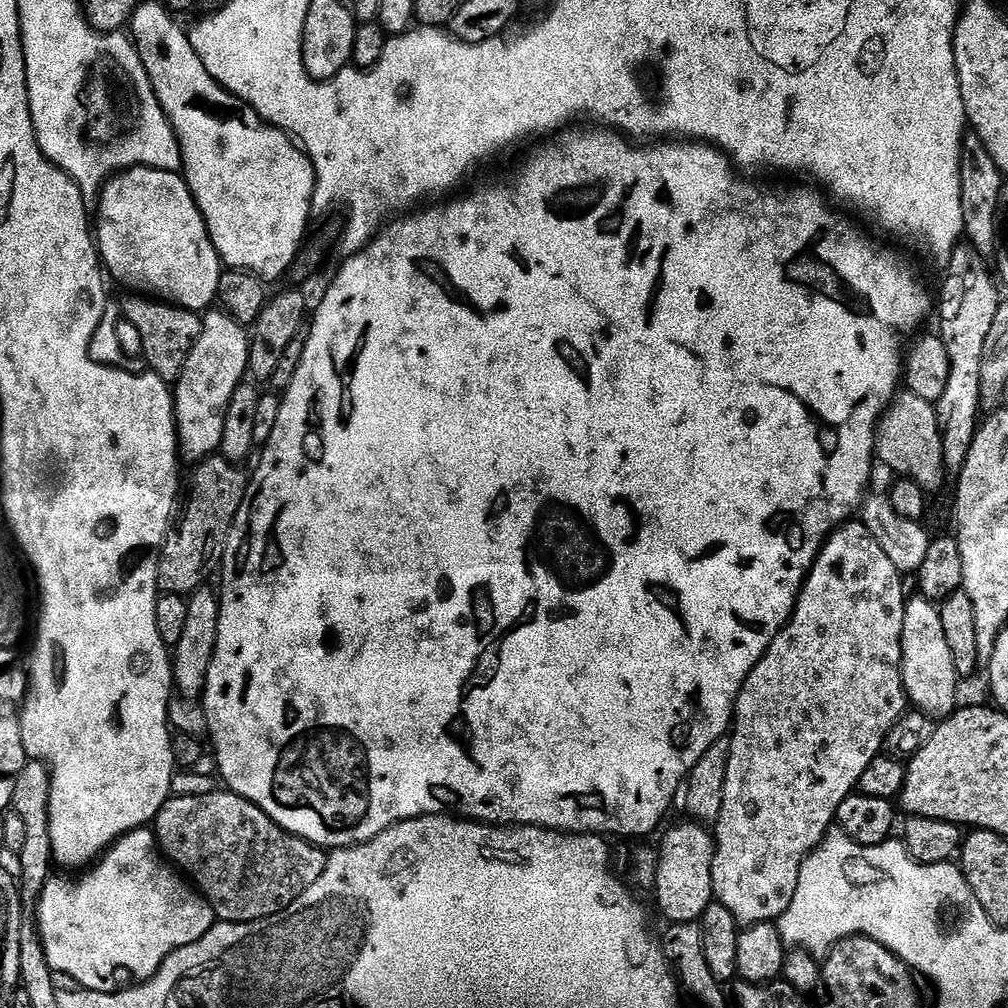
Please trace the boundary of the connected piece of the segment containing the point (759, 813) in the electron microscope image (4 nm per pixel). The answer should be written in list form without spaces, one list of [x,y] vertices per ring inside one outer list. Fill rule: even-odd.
[[[848,522],[836,529],[824,542],[820,555],[808,571],[808,578],[804,582],[804,589],[796,599],[796,609],[792,611],[792,619],[788,625],[776,635],[774,642],[768,647],[768,652],[750,670],[746,682],[740,687],[736,699],[734,723],[730,729],[731,742],[728,765],[726,766],[726,790],[722,798],[722,814],[714,825],[714,839],[716,853],[712,863],[712,894],[715,903],[726,906],[730,914],[742,926],[749,924],[766,924],[779,921],[780,915],[794,902],[794,890],[798,890],[798,874],[800,864],[813,848],[817,848],[824,841],[833,827],[838,806],[846,797],[857,791],[860,779],[866,766],[874,762],[876,756],[881,755],[884,739],[888,737],[890,729],[906,712],[906,697],[902,682],[902,626],[904,625],[904,596],[905,577],[886,558],[882,546],[878,546],[878,538],[866,530],[862,522]]]

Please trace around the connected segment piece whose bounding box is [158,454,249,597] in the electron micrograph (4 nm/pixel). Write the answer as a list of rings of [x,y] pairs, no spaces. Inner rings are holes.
[[[213,454],[195,465],[192,476],[192,497],[188,505],[178,516],[174,531],[164,541],[160,553],[161,593],[173,592],[182,597],[205,587],[208,575],[221,567],[226,556],[228,535],[236,521],[238,510],[248,493],[249,477],[244,476],[245,469],[239,464],[232,464],[219,454]]]

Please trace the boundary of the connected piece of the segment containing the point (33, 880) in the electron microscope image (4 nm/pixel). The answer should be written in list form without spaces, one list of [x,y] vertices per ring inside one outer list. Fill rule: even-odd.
[[[29,760],[28,765],[16,775],[14,780],[14,802],[11,811],[26,825],[26,843],[18,854],[20,860],[19,879],[22,881],[20,890],[21,901],[25,905],[35,905],[44,889],[45,882],[53,875],[54,861],[52,858],[52,842],[50,840],[50,790],[52,776],[48,766],[39,760]]]

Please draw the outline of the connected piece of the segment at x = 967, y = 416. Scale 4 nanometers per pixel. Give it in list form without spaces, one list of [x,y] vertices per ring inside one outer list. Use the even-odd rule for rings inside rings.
[[[961,242],[956,249],[948,255],[946,261],[944,285],[940,288],[940,300],[938,296],[938,312],[940,308],[940,329],[938,335],[946,346],[946,354],[950,354],[950,379],[946,381],[946,391],[936,403],[936,413],[940,422],[942,434],[942,454],[944,455],[944,467],[949,473],[959,474],[966,462],[966,454],[970,454],[970,446],[976,437],[976,430],[982,423],[980,408],[982,409],[982,353],[986,350],[986,337],[994,326],[994,317],[1002,303],[1001,289],[998,287],[997,277],[990,267],[989,261],[972,244]]]

